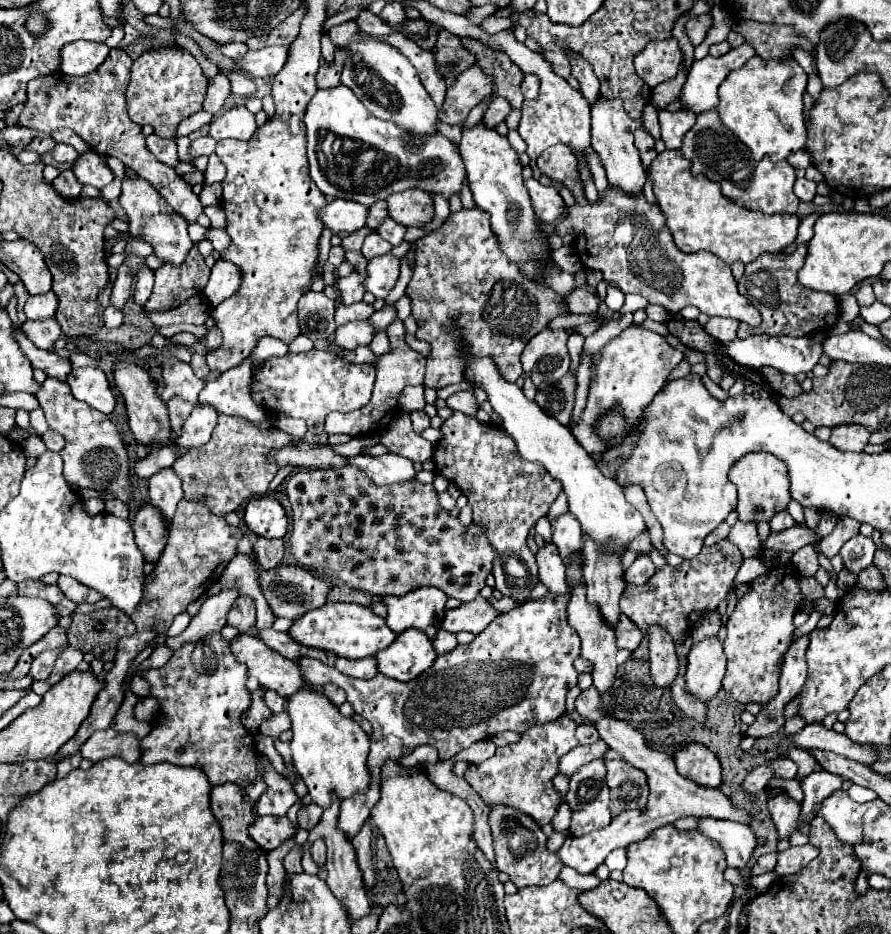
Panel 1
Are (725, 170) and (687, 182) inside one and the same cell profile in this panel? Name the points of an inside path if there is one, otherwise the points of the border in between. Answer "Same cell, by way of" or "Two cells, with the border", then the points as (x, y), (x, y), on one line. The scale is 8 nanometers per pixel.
Two cells, with the border (681, 150), (684, 157), (690, 161), (691, 170), (695, 174), (702, 174), (710, 179), (710, 181), (718, 183), (722, 193), (739, 206), (761, 212)

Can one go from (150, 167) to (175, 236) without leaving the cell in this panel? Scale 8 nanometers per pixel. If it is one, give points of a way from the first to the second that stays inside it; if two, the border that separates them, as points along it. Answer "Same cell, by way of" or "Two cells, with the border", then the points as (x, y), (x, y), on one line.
Two cells, with the border (136, 176), (146, 179), (164, 198), (164, 201), (176, 213), (187, 219), (189, 223)

